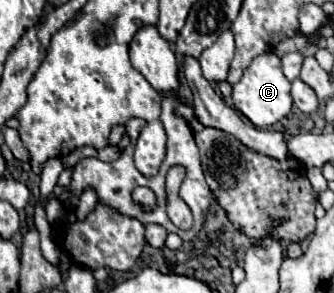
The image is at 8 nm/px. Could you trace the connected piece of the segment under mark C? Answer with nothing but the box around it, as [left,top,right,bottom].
[233,52,293,128]

